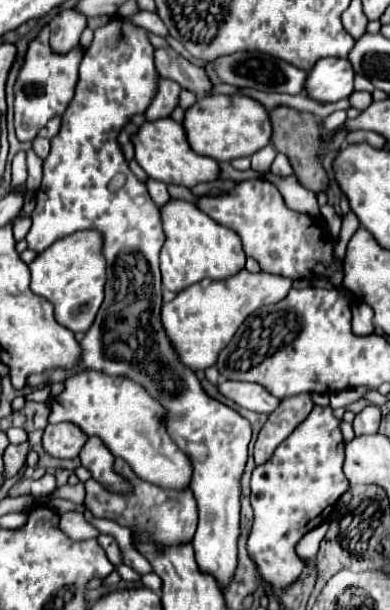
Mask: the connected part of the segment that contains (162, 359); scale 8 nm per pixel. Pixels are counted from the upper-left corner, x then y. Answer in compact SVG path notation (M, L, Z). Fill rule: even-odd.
M111 16L109 22L95 30L93 42L87 48L83 62L79 66L79 82L75 96L61 118L61 128L55 138L51 138L51 150L43 160L43 182L37 190L37 204L31 214L31 230L27 234L27 244L31 250L43 252L55 240L65 238L77 230L99 230L103 236L103 256L107 262L107 284L105 300L101 310L81 340L81 362L89 370L105 372L107 376L125 376L141 384L155 400L165 408L165 422L171 440L187 454L193 464L191 490L199 506L199 528L193 536L193 548L201 572L217 578L221 586L227 586L237 566L237 536L239 536L239 508L241 508L241 476L247 462L247 446L251 440L251 424L237 410L213 400L203 390L197 374L181 364L177 350L169 344L165 328L161 324L163 306L163 284L159 272L159 250L165 242L161 228L159 208L151 200L147 186L129 170L123 150L117 142L119 132L131 122L135 114L143 114L153 94L157 94L157 68L153 60L153 44L149 42L147 30L135 26L129 18ZM117 174L127 174L127 182L121 190L111 192L109 180Z

